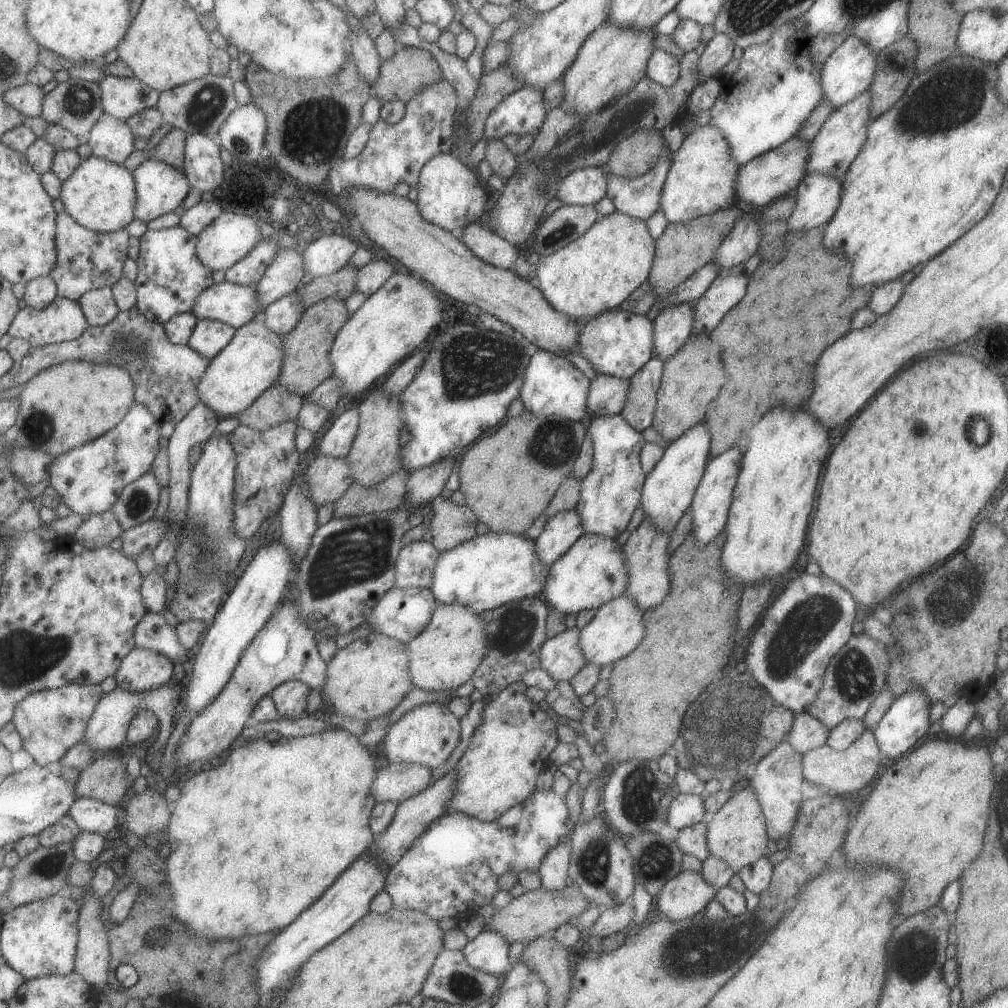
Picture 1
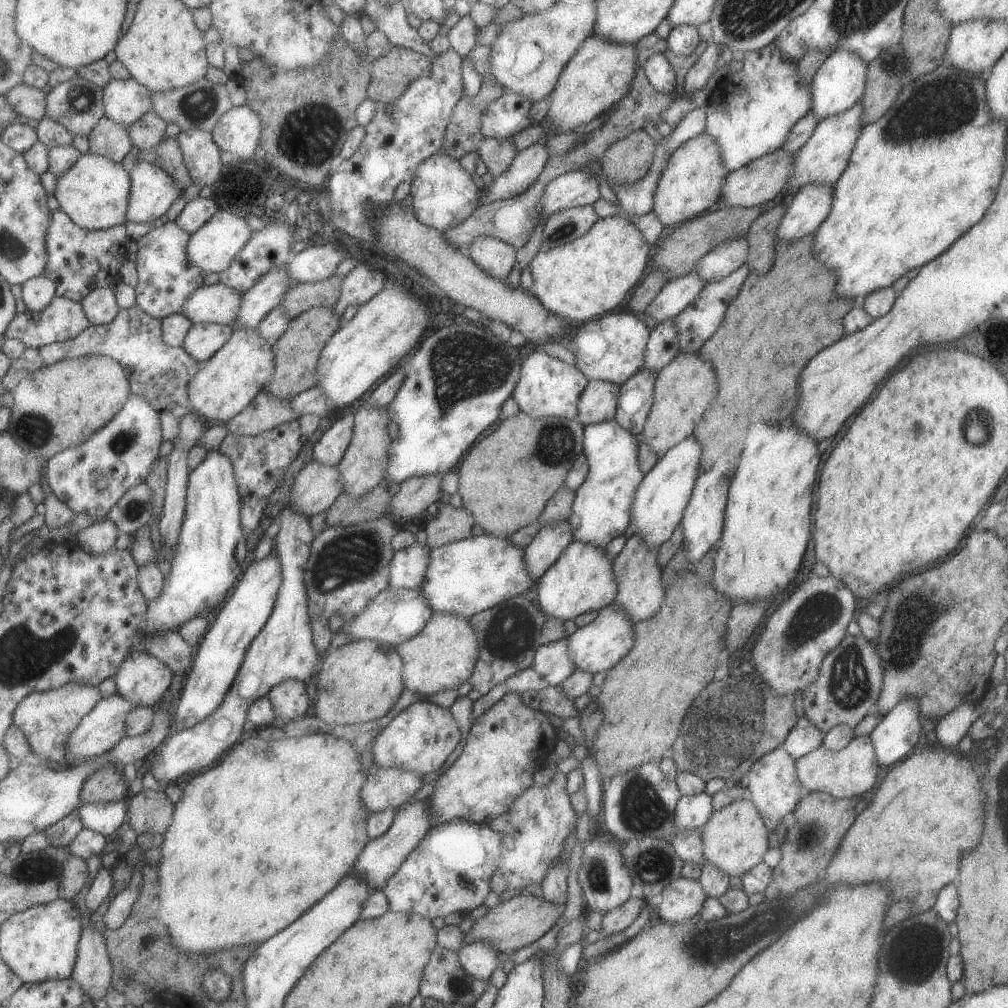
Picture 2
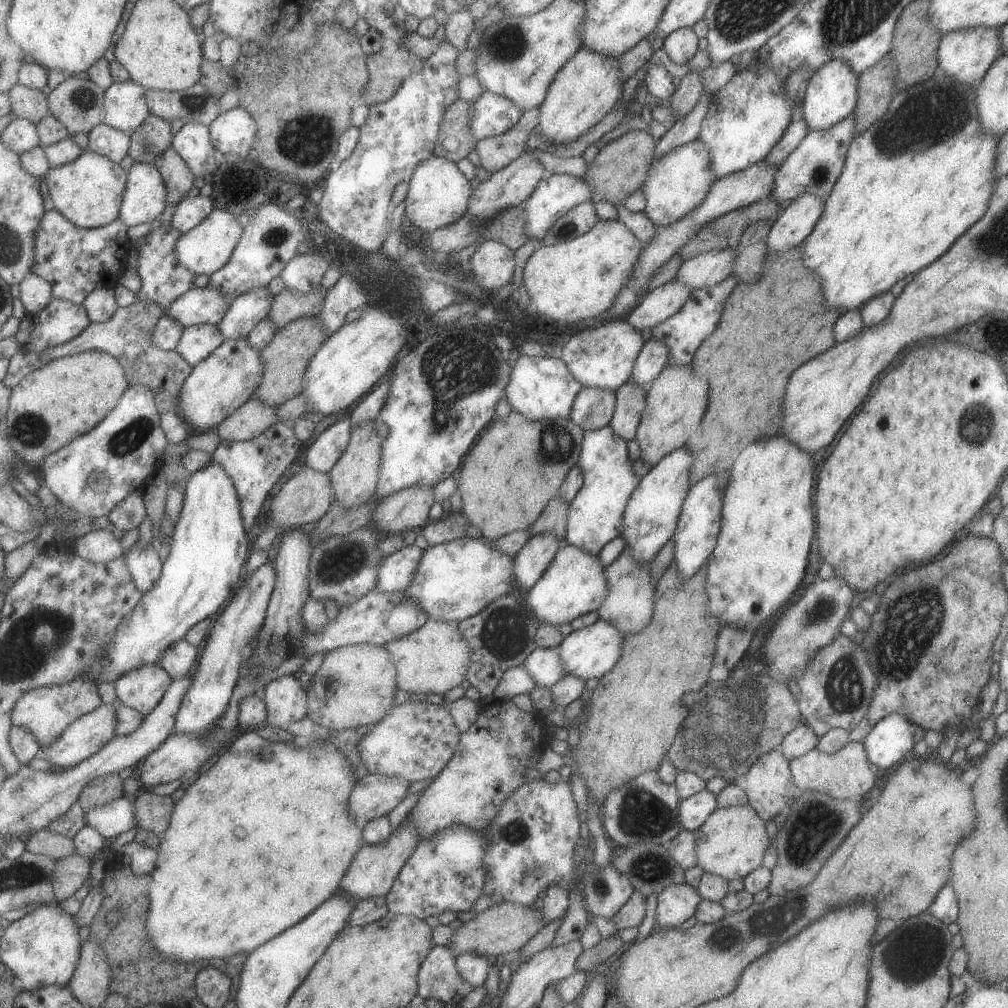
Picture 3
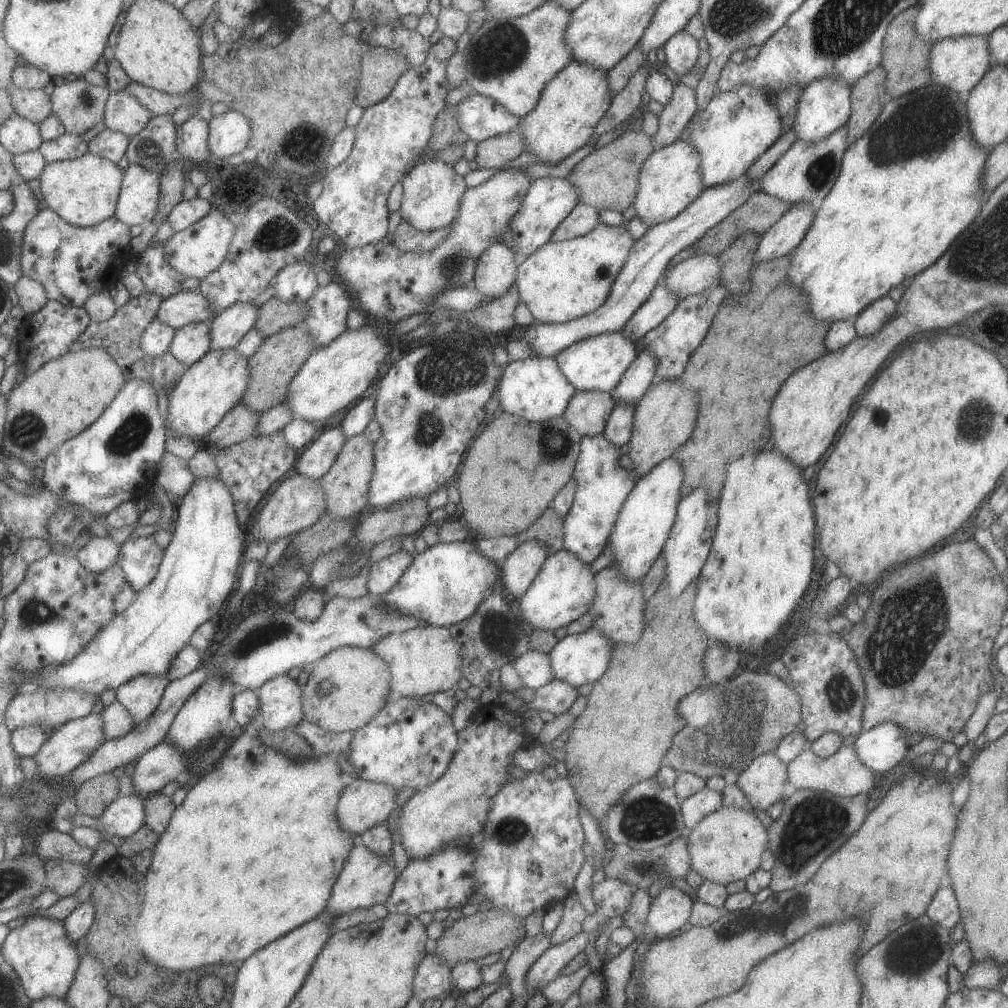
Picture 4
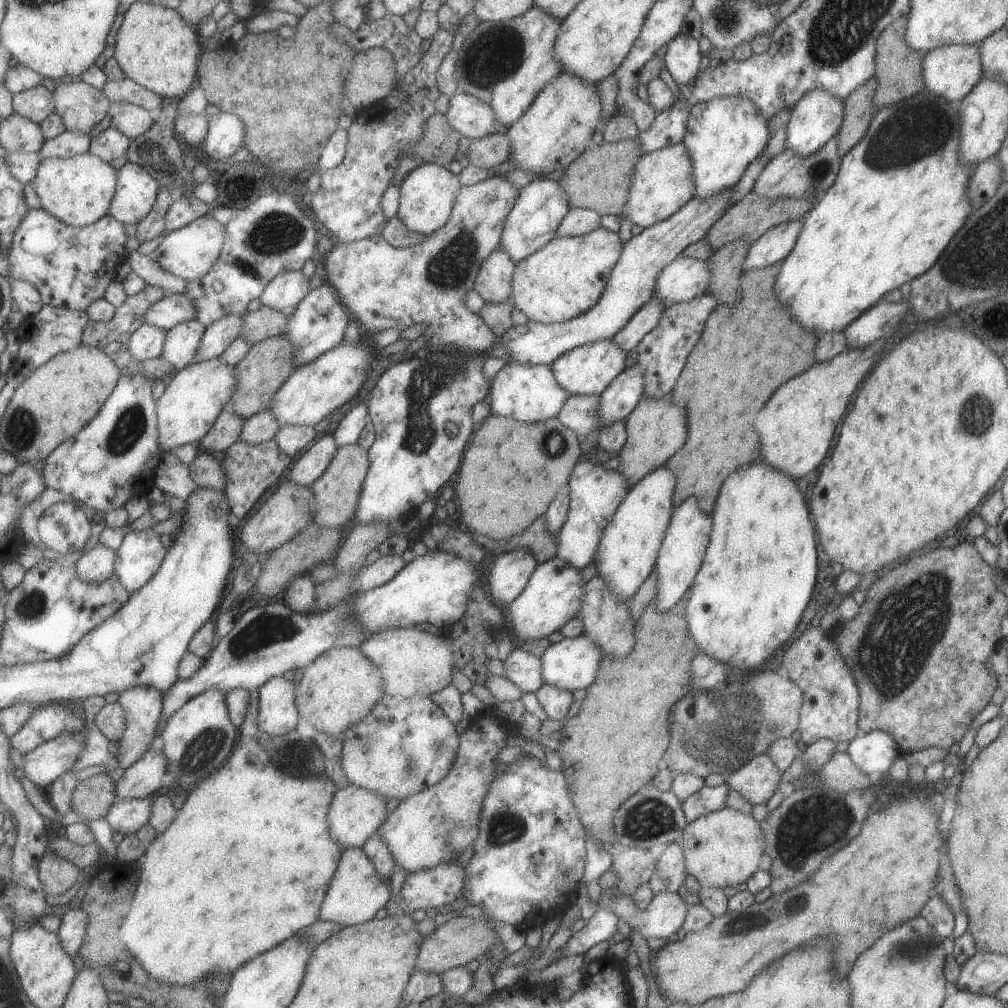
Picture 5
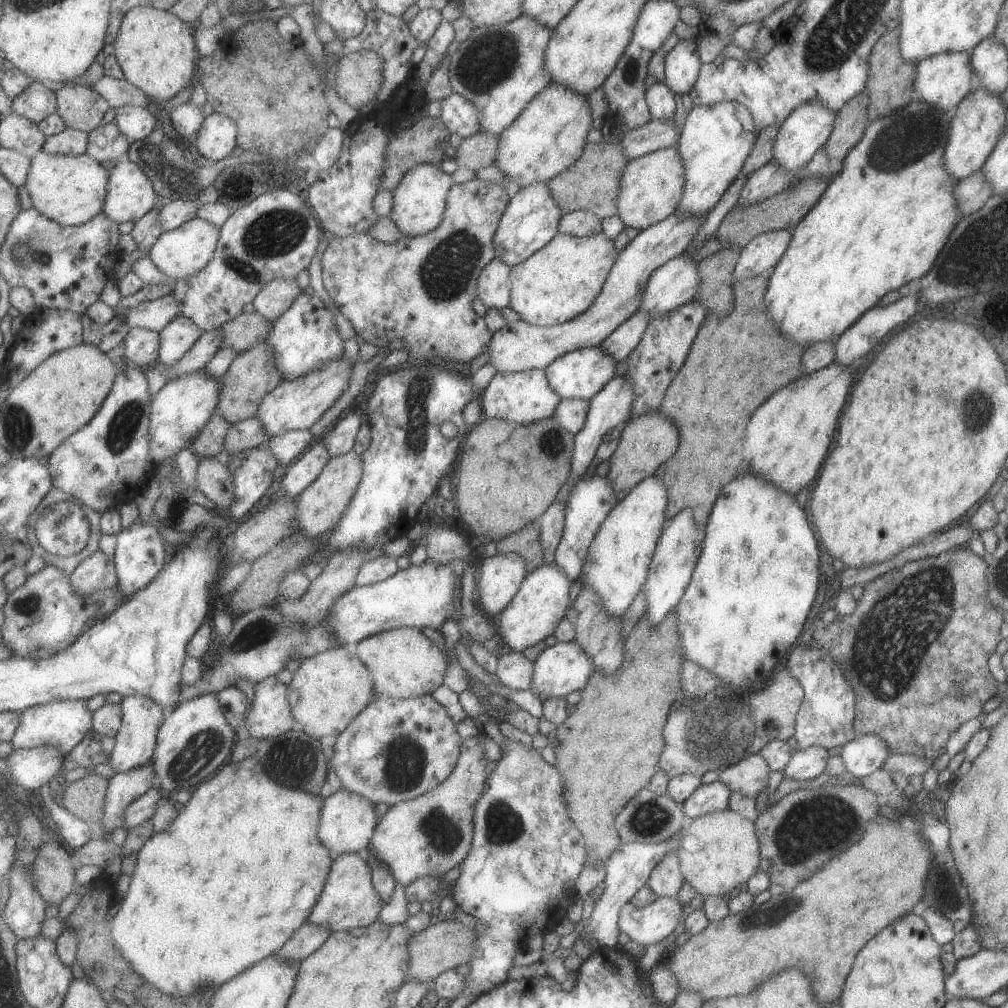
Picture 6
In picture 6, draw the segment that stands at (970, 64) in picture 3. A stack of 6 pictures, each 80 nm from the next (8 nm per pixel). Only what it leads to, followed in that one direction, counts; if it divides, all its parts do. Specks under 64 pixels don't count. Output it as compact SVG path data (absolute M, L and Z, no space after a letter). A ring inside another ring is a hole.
M945 52L931 58L923 58L915 66L913 92L915 98L925 100L927 104L937 106L939 110L954 111L956 106L973 90L974 78L969 66L969 52Z

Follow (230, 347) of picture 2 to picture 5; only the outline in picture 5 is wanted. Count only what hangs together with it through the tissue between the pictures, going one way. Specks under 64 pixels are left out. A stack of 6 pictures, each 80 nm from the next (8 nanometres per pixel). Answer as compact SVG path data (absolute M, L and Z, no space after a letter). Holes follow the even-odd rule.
M221 357L193 363L166 381L166 389L158 402L159 446L163 454L174 453L179 446L202 441L230 405L239 385L237 365L225 364Z

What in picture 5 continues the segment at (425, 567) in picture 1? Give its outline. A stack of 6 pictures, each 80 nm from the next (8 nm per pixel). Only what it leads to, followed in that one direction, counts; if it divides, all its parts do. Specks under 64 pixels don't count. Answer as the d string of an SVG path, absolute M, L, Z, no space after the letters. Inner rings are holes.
M401 555L381 556L359 573L360 590L370 591L391 582L407 566L407 563Z

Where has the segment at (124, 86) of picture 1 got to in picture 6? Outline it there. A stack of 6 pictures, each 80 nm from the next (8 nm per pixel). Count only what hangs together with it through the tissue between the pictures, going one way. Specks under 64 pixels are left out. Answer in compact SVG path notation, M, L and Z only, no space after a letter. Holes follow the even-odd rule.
M125 105L115 112L115 123L131 142L147 139L159 127L159 120L147 107Z

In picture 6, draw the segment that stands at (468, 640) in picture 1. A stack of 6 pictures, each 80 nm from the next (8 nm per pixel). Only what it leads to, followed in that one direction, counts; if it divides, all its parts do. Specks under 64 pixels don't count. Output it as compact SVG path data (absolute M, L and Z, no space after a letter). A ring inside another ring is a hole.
M404 627L375 634L354 647L361 662L371 670L375 680L375 694L391 698L413 699L433 695L441 686L447 668L445 654L419 629Z

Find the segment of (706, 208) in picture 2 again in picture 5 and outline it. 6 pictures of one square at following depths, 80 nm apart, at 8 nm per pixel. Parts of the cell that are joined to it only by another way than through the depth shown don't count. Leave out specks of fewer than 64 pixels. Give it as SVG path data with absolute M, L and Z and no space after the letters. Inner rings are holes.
M682 142L643 153L632 171L622 216L645 228L671 216L694 196L692 162Z

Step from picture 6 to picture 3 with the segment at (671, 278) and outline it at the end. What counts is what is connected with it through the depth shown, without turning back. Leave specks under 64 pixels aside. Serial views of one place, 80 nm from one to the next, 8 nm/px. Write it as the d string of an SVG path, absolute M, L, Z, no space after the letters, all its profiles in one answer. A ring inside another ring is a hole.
M735 249L710 250L681 262L675 280L697 290L721 282L732 274Z

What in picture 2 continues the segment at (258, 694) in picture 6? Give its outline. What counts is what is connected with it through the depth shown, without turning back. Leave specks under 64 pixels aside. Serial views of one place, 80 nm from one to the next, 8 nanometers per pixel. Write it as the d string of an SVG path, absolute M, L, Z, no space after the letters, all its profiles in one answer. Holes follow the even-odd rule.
M289 679L274 686L268 697L274 704L278 725L296 721L309 714L313 708L307 694L307 684L297 679Z

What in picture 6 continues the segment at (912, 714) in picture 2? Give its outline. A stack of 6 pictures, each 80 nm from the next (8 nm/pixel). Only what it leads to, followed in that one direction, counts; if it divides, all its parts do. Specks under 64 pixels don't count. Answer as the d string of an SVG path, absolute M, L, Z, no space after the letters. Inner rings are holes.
M875 734L857 735L849 740L839 755L843 768L851 776L862 777L880 770L885 758L890 756L885 742Z

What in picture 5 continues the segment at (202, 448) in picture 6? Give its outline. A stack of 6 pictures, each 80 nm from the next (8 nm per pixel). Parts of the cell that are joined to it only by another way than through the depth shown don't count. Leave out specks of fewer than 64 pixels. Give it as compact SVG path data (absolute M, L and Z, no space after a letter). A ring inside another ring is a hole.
M228 406L222 414L219 414L219 419L211 428L211 433L199 441L199 445L205 453L222 452L225 454L239 441L239 436L243 433L243 424L245 424L245 419L235 414L232 407Z

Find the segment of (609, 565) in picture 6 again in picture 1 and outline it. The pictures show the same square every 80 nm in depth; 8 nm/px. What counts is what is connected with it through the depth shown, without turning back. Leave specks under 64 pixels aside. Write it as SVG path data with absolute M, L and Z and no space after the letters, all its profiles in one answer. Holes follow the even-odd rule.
M694 424L681 436L672 440L664 448L661 458L646 474L640 492L640 505L643 508L643 516L656 529L670 533L676 522L689 508L691 499L703 476L705 465L710 458L711 434L705 424Z

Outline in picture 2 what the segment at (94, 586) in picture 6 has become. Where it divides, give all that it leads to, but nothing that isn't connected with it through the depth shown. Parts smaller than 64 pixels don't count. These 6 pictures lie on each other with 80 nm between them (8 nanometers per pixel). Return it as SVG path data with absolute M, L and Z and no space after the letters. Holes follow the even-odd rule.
M107 516L78 531L75 538L83 550L100 555L115 548L119 534L121 532L118 524L115 524L111 517Z

